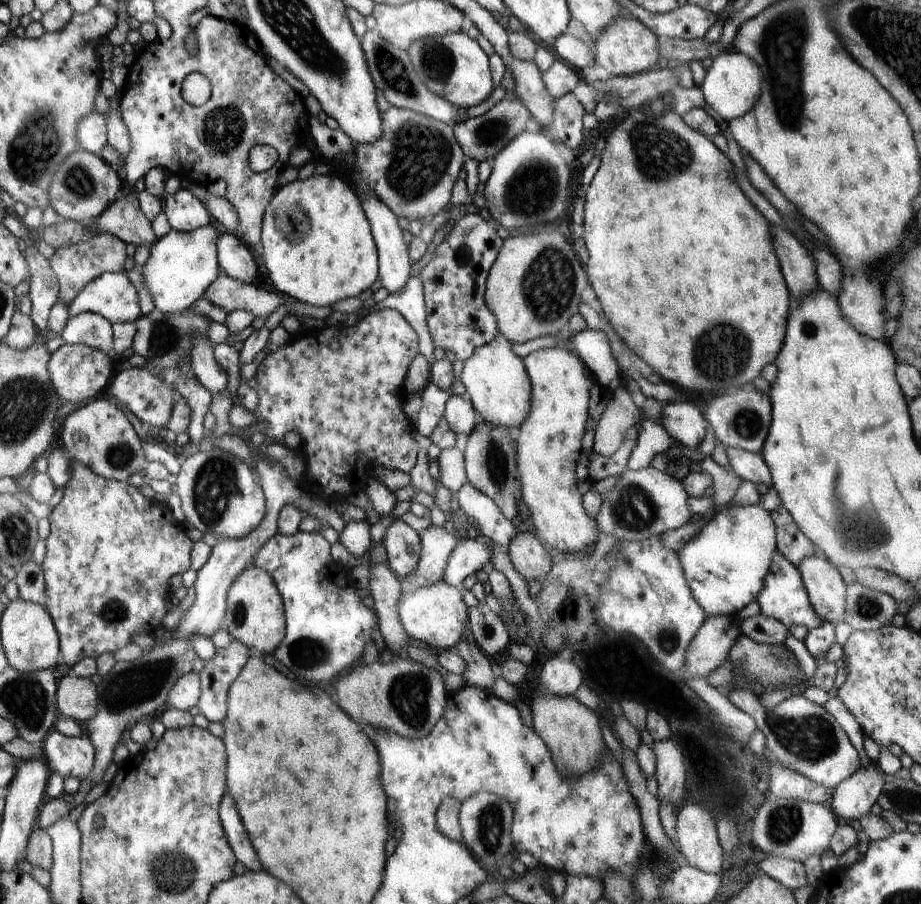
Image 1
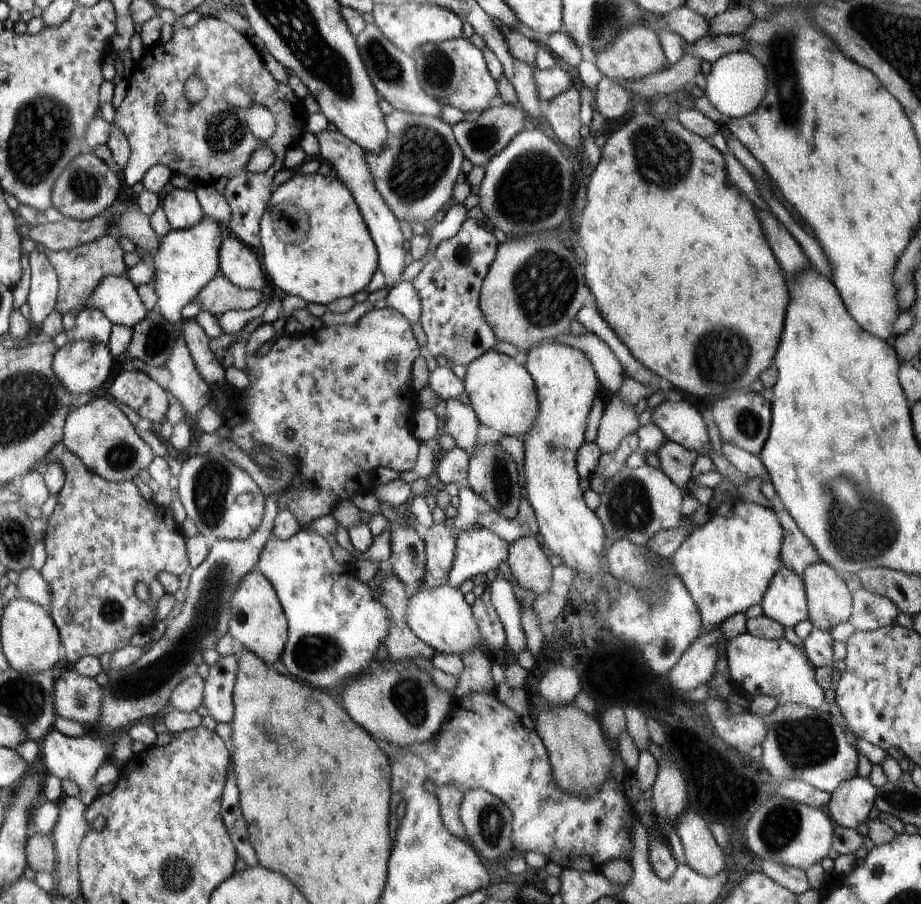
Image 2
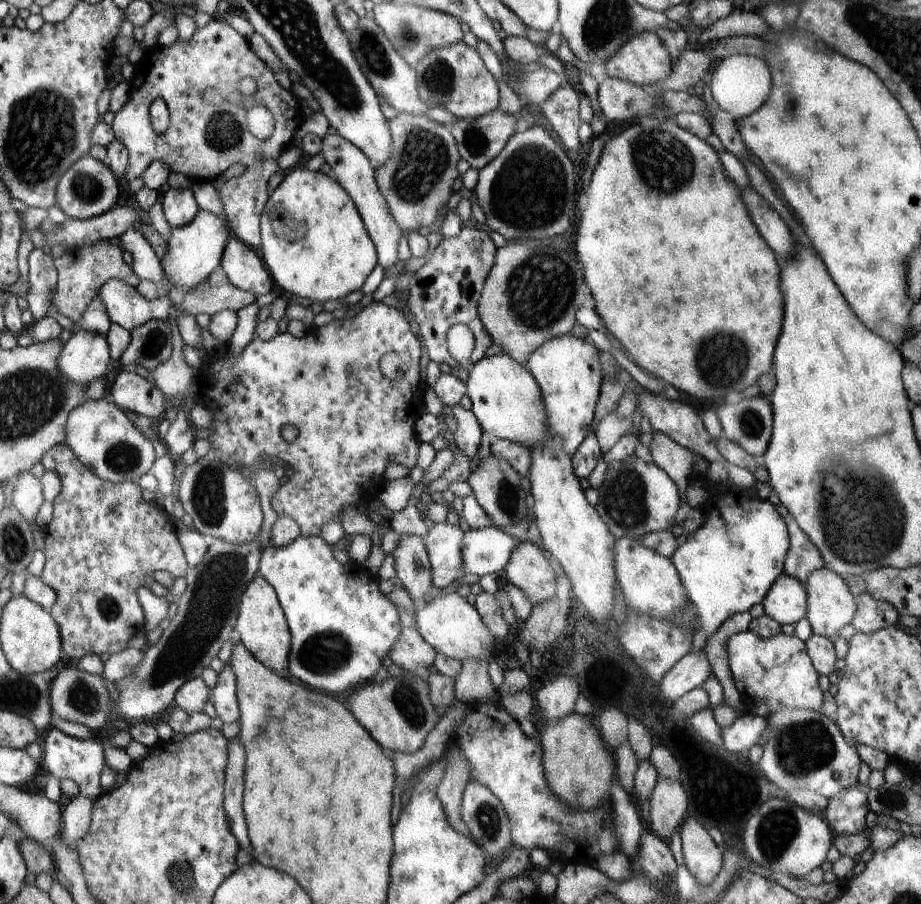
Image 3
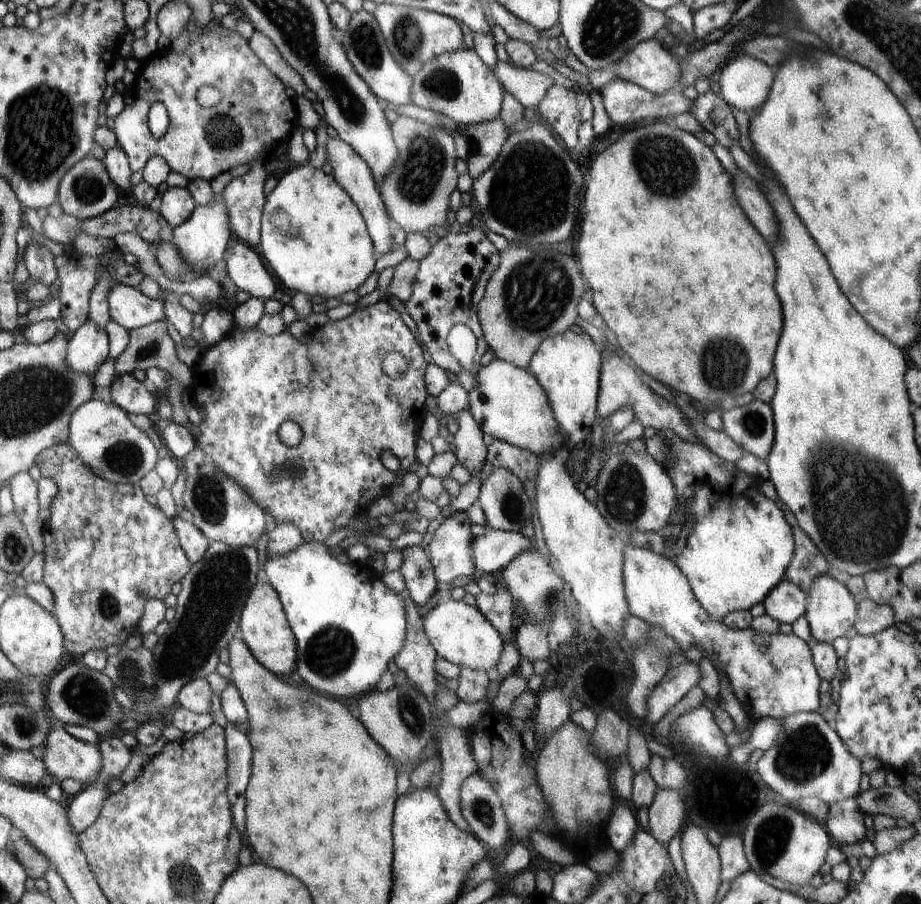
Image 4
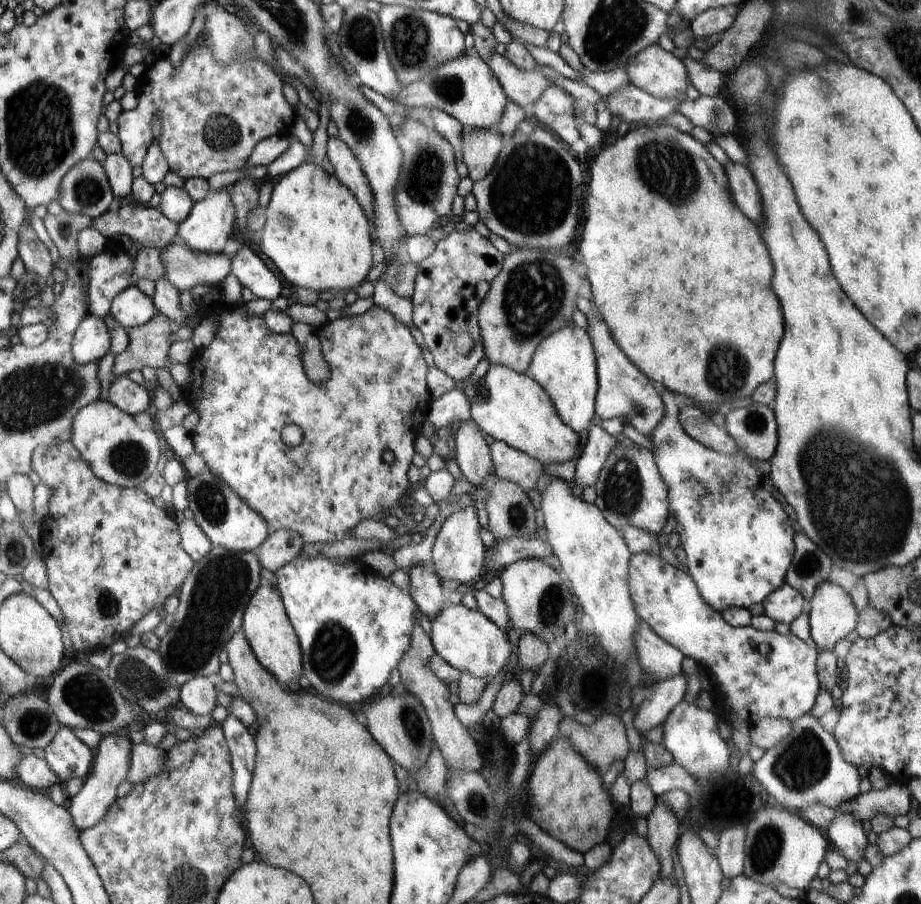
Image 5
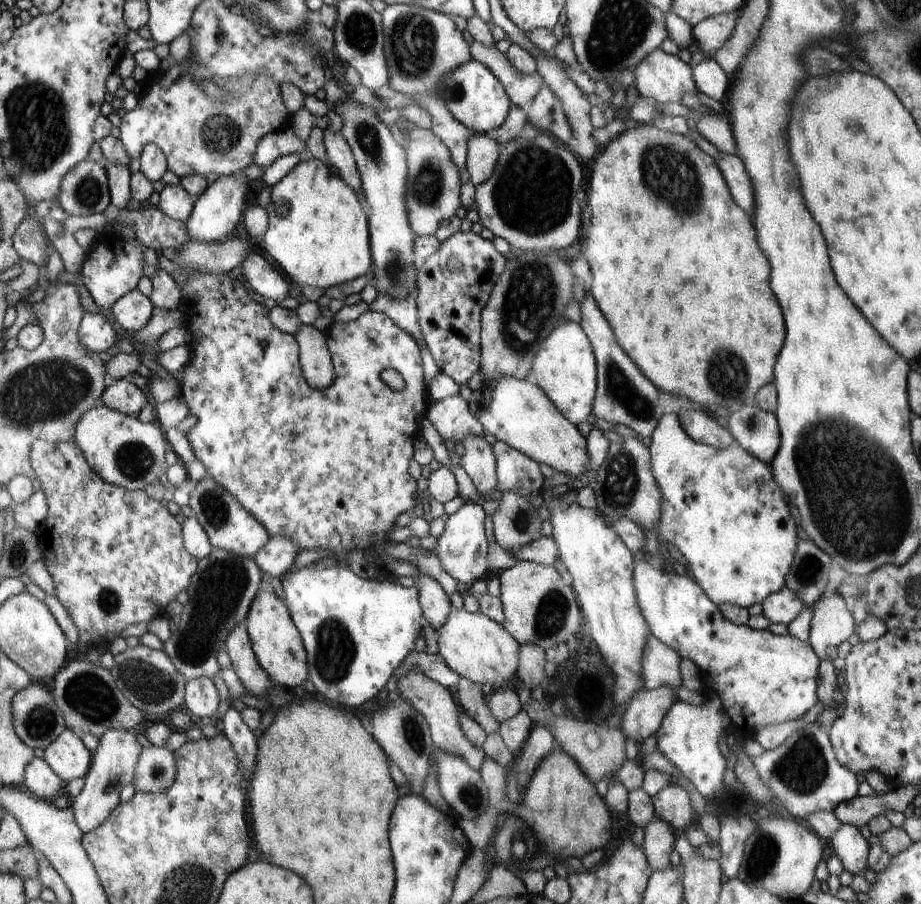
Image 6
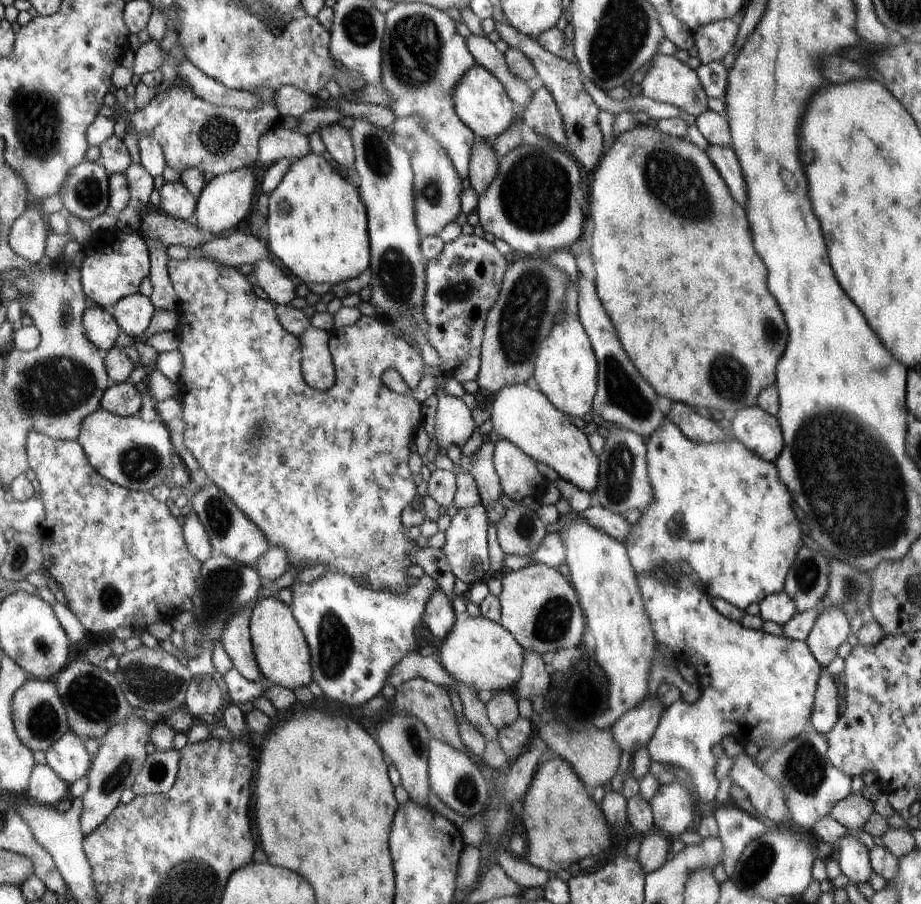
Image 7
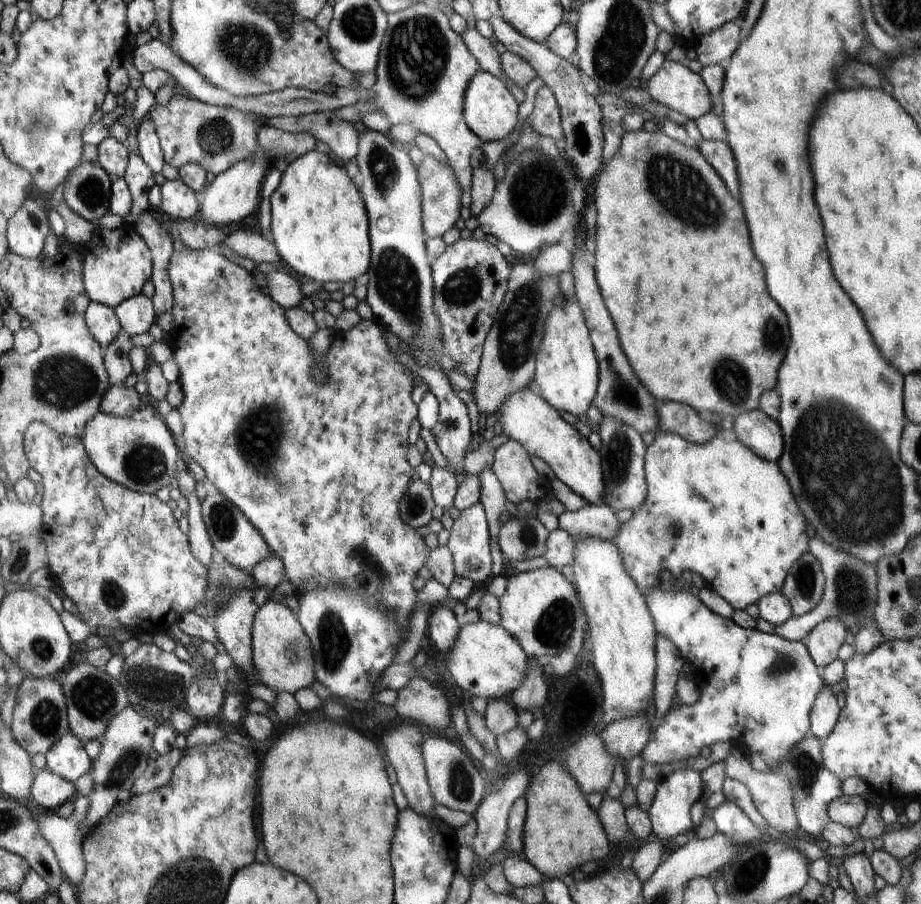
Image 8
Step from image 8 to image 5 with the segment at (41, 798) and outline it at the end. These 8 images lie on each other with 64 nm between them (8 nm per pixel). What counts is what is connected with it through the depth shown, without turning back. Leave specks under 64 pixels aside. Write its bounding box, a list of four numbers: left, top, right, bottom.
[17,752,58,791]

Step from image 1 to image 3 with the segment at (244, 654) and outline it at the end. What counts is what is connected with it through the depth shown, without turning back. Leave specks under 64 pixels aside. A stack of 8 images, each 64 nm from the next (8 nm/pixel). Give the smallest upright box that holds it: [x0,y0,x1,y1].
[208,664,240,723]

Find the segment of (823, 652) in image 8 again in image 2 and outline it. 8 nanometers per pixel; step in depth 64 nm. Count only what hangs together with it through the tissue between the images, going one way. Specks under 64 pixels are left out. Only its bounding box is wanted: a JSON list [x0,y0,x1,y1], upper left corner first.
[802,560,852,632]

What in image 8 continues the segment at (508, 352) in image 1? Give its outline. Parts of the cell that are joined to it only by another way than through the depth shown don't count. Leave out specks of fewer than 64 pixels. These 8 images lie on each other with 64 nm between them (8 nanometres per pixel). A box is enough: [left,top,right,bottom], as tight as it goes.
[498,388,606,505]

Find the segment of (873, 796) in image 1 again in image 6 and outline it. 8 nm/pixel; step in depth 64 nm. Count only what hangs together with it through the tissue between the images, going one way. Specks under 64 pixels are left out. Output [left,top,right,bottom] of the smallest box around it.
[829,825,871,876]

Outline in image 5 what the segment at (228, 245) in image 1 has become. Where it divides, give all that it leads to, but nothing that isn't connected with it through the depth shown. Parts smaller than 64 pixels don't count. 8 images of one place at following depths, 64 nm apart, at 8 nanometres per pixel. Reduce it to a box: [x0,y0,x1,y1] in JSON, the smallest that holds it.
[230,243,282,300]

